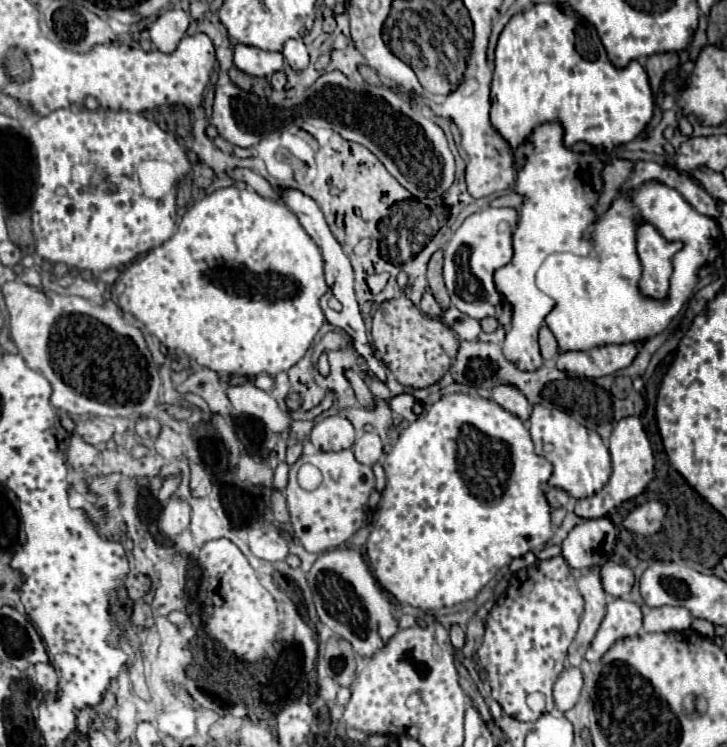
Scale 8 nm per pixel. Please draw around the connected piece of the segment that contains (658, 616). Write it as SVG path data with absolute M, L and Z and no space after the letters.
M660 606L648 610L644 616L646 632L678 632L690 628L690 624L692 624L692 616L686 608Z

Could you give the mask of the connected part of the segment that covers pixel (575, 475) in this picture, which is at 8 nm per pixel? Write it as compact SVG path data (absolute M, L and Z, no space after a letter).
M534 406L530 416L530 436L536 454L544 456L552 464L552 476L548 478L548 486L562 488L574 498L586 498L600 492L602 486L608 482L610 478L608 448L604 446L602 438L596 432L580 426L566 412Z

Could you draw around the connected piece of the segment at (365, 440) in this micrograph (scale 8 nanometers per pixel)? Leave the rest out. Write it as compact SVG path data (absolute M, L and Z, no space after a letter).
M366 432L362 434L354 446L352 446L352 452L356 454L356 460L358 462L364 462L366 466L372 466L380 460L382 452L384 452L384 446L382 446L382 440L378 434L372 434L372 432Z

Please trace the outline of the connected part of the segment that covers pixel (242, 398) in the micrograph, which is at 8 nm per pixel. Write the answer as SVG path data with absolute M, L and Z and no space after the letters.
M220 376L220 384L226 388L226 396L230 398L236 412L250 414L262 420L272 432L290 434L290 418L280 410L278 402L264 390L254 384L230 384L230 376Z

